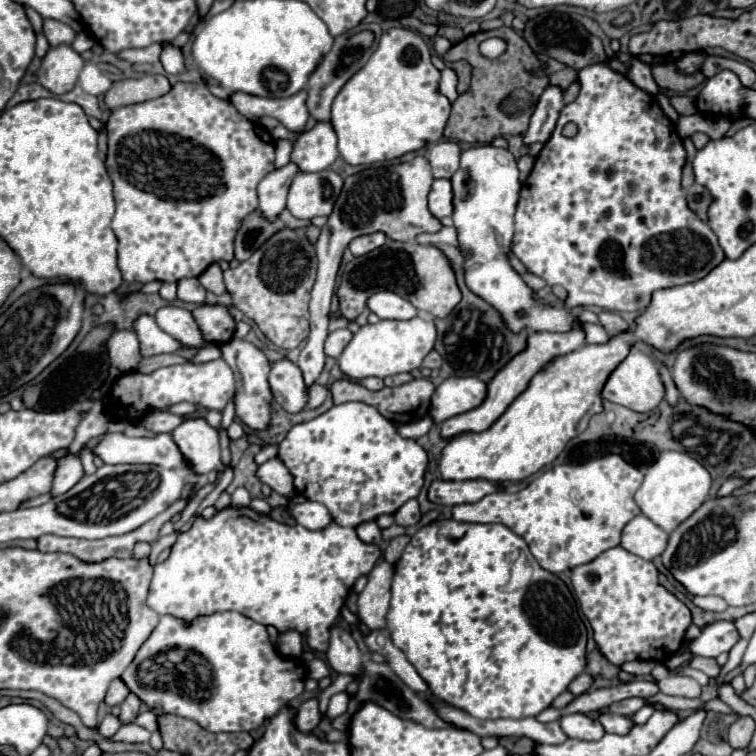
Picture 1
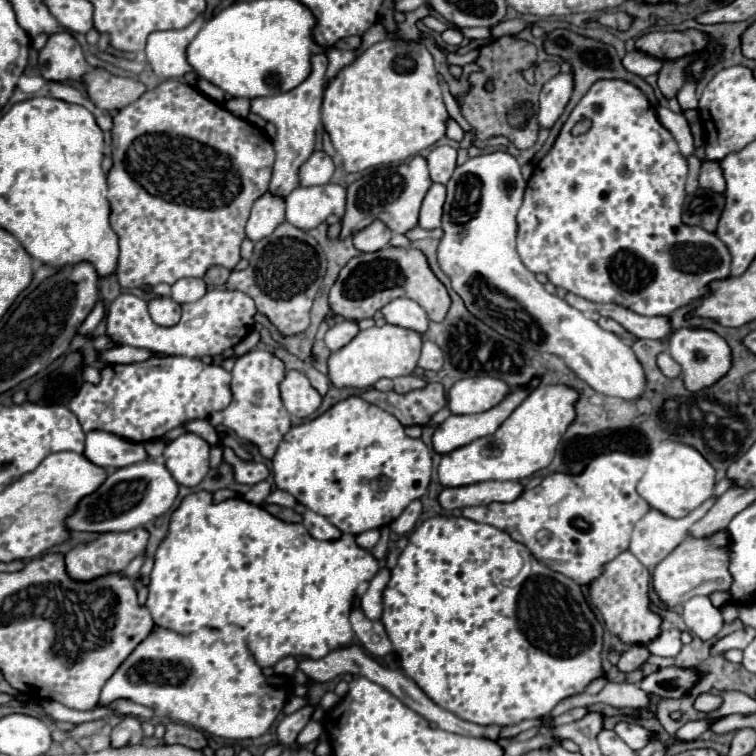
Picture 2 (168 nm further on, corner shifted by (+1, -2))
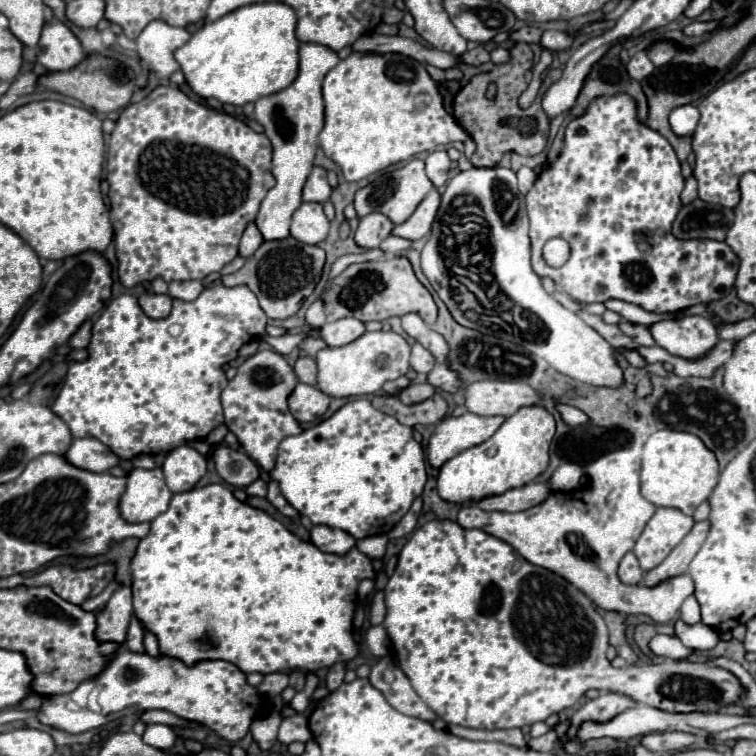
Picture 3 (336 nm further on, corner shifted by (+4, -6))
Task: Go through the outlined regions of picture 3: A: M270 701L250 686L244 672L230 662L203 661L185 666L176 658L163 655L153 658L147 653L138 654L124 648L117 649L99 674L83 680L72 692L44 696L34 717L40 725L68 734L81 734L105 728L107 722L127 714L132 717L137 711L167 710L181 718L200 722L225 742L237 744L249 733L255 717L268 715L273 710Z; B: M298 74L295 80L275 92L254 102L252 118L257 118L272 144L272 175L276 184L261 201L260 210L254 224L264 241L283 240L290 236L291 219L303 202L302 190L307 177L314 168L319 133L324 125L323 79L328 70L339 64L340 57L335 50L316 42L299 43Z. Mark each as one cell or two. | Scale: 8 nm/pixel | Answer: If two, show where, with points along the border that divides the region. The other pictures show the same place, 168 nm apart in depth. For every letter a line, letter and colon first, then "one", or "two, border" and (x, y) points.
A: one
B: one

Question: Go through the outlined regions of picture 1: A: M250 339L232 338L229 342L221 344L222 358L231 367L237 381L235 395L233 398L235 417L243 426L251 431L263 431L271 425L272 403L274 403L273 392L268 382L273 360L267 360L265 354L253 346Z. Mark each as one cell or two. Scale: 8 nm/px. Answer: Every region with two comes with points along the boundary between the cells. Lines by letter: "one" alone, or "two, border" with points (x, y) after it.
A: one

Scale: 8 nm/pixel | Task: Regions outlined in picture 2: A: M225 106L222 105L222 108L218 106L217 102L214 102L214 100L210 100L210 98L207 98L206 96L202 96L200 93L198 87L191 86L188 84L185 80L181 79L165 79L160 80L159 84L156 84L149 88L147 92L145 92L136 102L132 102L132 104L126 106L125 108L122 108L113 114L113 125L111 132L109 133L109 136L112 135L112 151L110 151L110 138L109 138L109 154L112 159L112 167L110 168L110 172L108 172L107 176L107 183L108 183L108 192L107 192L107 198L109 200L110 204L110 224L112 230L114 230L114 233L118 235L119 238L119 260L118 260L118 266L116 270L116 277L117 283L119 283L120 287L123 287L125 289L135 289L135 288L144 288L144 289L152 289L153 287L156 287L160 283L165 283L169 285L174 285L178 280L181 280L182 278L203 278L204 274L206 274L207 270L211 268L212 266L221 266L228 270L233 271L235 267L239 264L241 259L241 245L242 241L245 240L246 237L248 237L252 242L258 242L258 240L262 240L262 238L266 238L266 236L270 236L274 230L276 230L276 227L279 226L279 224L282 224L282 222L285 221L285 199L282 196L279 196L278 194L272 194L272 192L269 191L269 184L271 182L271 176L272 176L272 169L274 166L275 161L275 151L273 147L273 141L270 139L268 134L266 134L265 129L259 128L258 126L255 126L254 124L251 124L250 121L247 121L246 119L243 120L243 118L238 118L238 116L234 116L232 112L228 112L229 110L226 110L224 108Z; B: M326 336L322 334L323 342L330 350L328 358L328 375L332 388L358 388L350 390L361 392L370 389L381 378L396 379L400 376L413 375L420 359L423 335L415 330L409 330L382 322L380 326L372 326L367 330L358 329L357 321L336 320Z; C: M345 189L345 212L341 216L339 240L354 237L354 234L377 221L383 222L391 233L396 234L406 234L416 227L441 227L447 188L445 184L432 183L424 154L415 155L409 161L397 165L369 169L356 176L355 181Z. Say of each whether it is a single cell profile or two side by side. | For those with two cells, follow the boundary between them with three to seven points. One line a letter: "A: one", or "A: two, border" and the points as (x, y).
A: two, border (268, 191), (260, 195), (251, 206), (244, 226), (246, 236)
B: two, border (358, 331), (347, 343), (331, 353)
C: two, border (433, 183), (421, 201), (418, 226)

